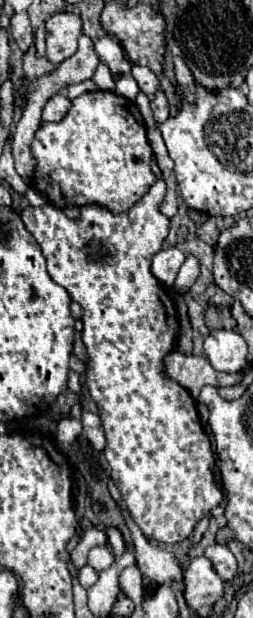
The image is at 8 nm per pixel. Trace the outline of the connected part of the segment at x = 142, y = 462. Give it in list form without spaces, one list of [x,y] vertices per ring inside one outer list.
[[[155,160],[153,172],[157,174],[155,186],[129,212],[113,214],[103,206],[89,204],[81,208],[81,218],[71,220],[59,208],[47,204],[41,208],[27,206],[21,212],[21,220],[43,250],[49,276],[83,308],[83,342],[87,346],[85,384],[103,422],[107,438],[103,454],[111,466],[111,478],[143,534],[165,544],[175,544],[189,538],[201,516],[219,506],[225,494],[217,480],[213,448],[199,422],[195,400],[165,372],[165,356],[177,346],[179,320],[171,296],[151,274],[151,258],[161,250],[169,232],[169,218],[157,210],[157,204],[165,196],[165,182]]]

